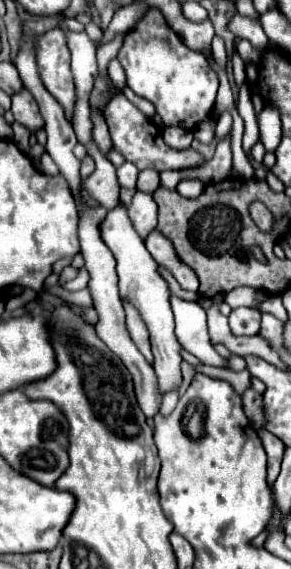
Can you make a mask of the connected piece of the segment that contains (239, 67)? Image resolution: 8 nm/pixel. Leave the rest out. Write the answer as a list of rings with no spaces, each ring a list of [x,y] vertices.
[[[236,38],[234,41],[234,52],[232,56],[232,64],[233,64],[234,80],[238,88],[241,88],[246,78],[246,73],[245,73],[245,63],[241,60],[237,52],[238,42],[240,42],[240,38]]]

